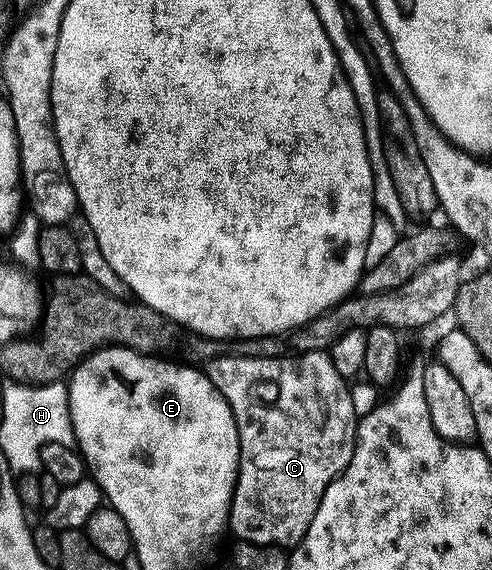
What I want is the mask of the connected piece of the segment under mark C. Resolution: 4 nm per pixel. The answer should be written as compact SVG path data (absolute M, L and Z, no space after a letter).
M305 351L289 357L278 359L258 359L256 357L242 357L241 355L220 355L206 364L208 380L218 389L218 393L230 405L232 416L236 422L236 432L240 442L240 466L236 472L236 488L232 490L232 501L228 505L227 526L237 536L237 540L254 543L261 547L291 548L304 542L304 534L310 529L310 521L314 521L314 513L318 513L318 505L330 485L330 481L337 479L346 469L348 458L356 444L355 438L350 437L354 431L354 412L352 410L352 393L349 384L340 376L338 369L334 369L332 357L328 351Z

